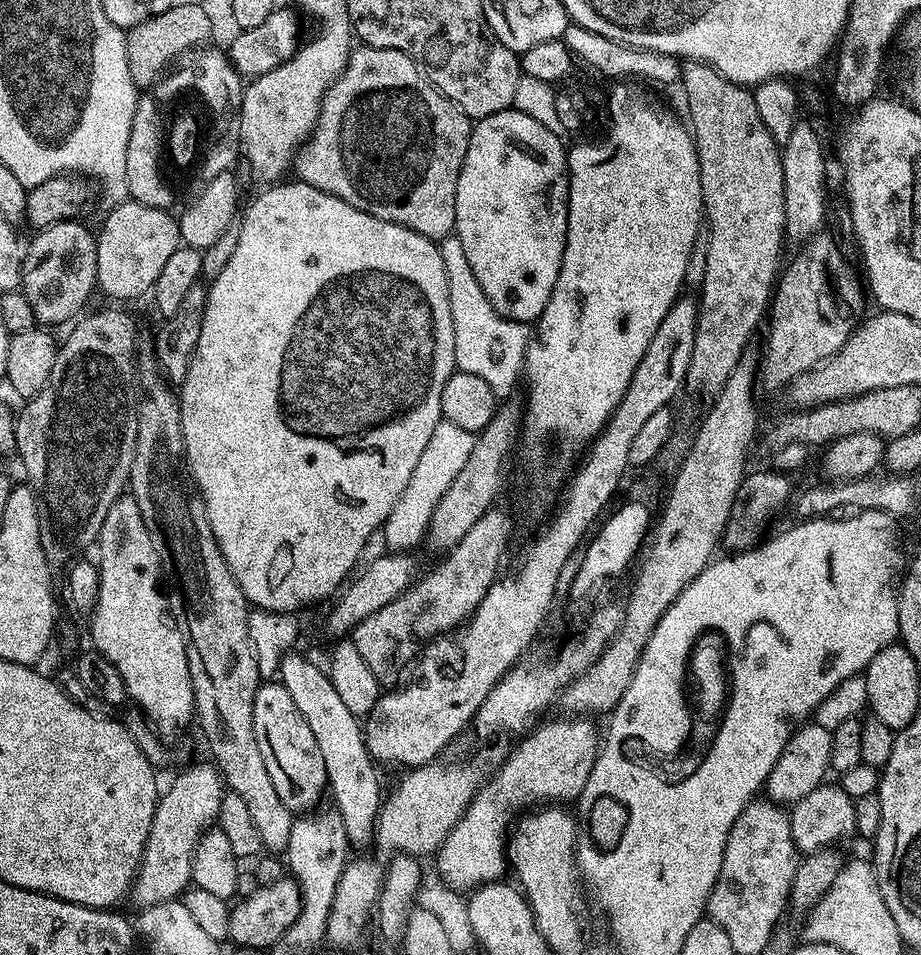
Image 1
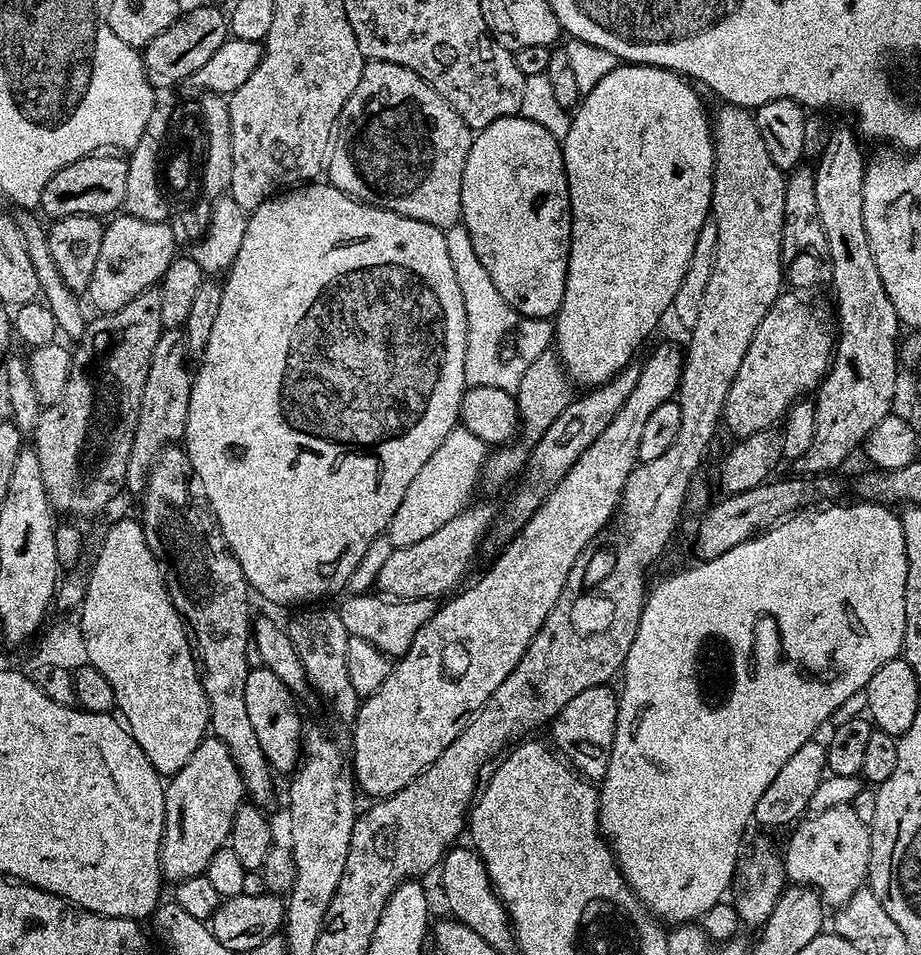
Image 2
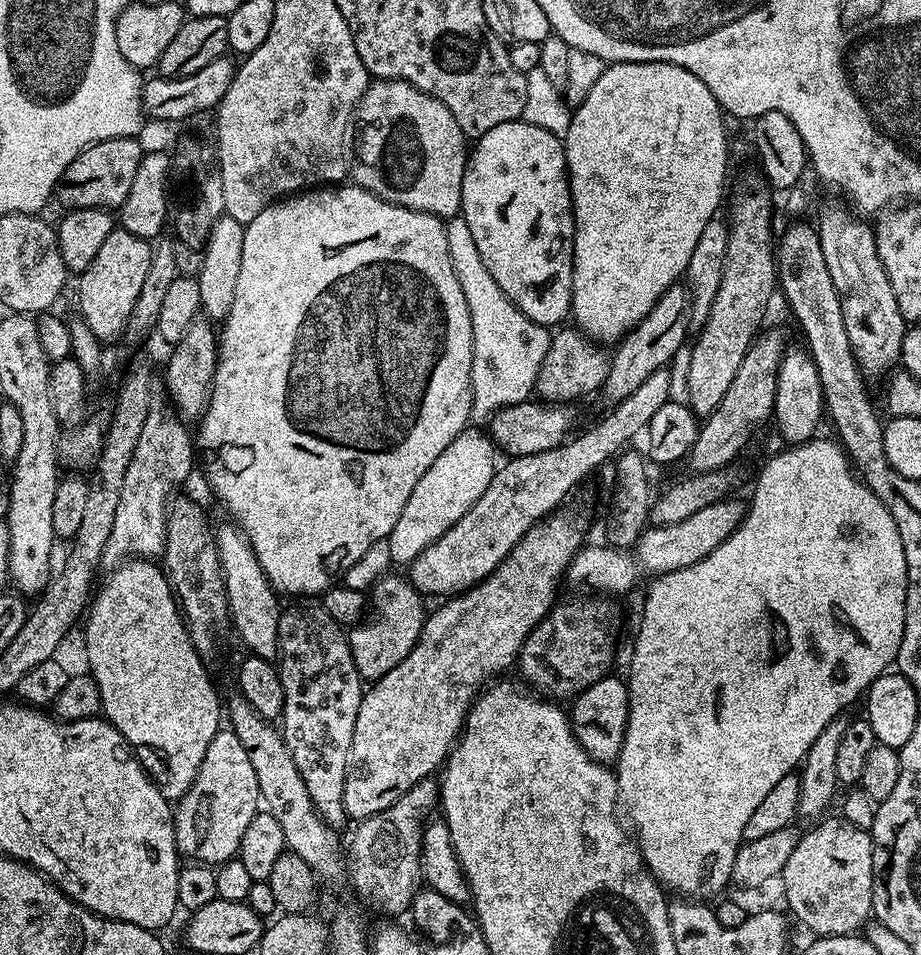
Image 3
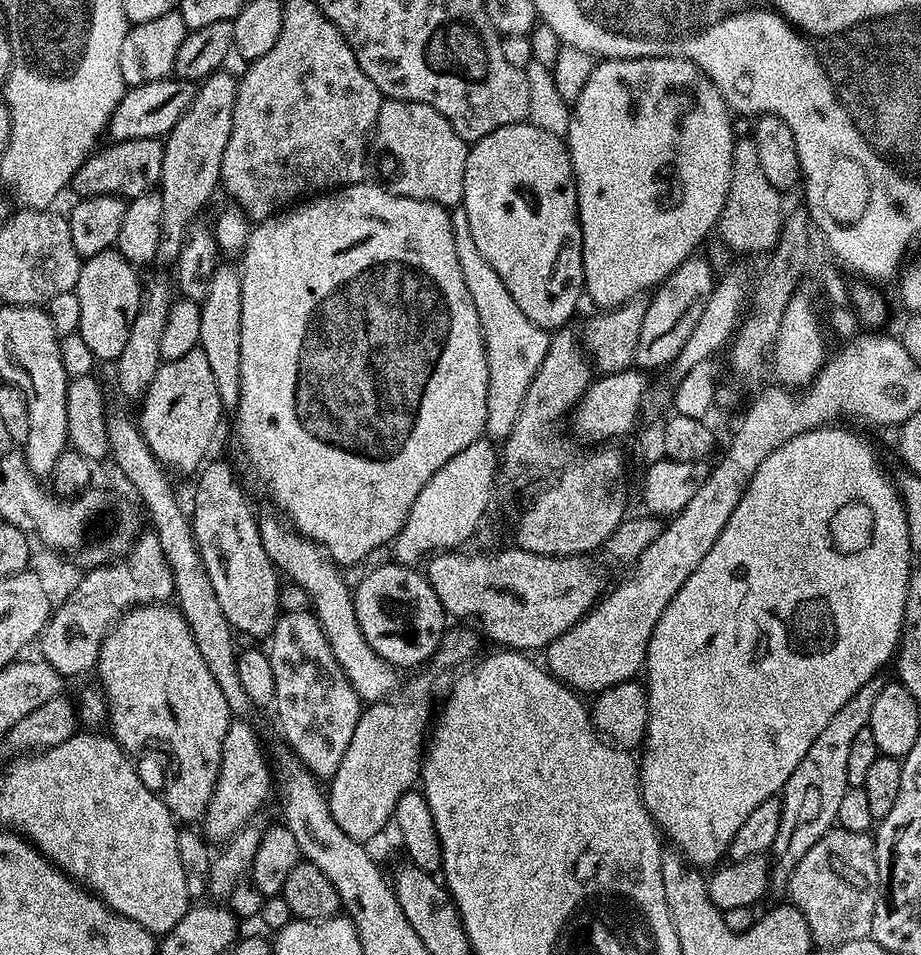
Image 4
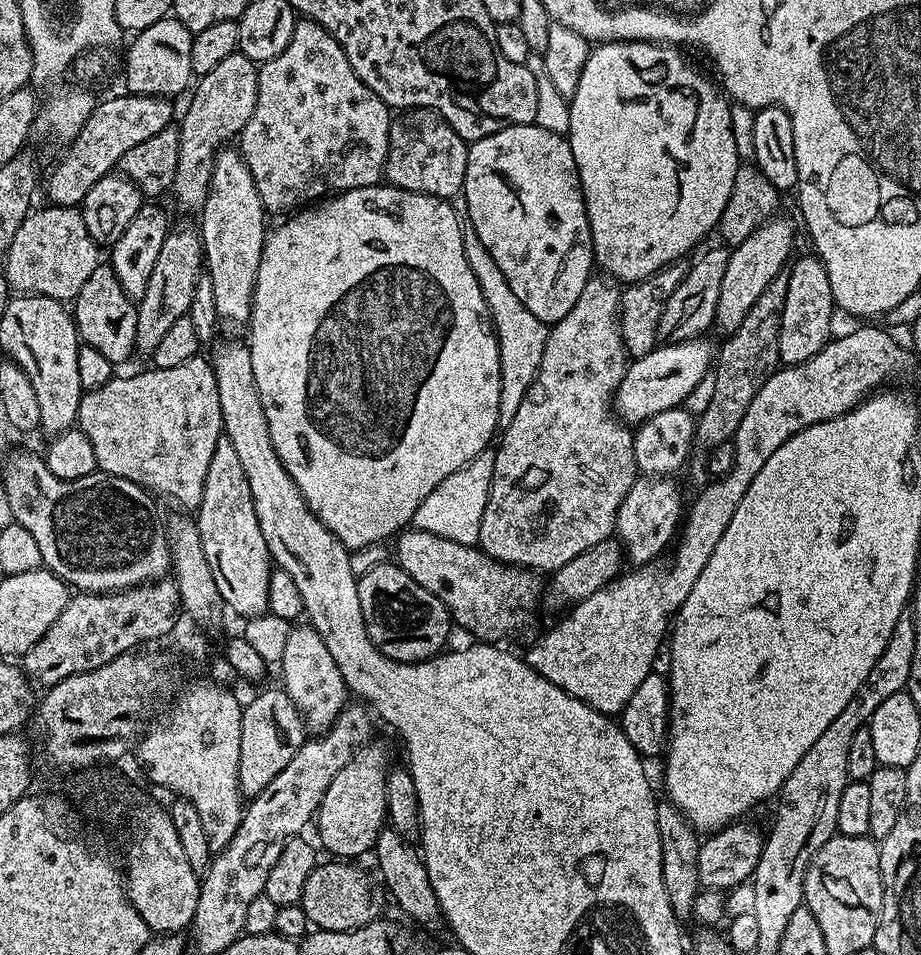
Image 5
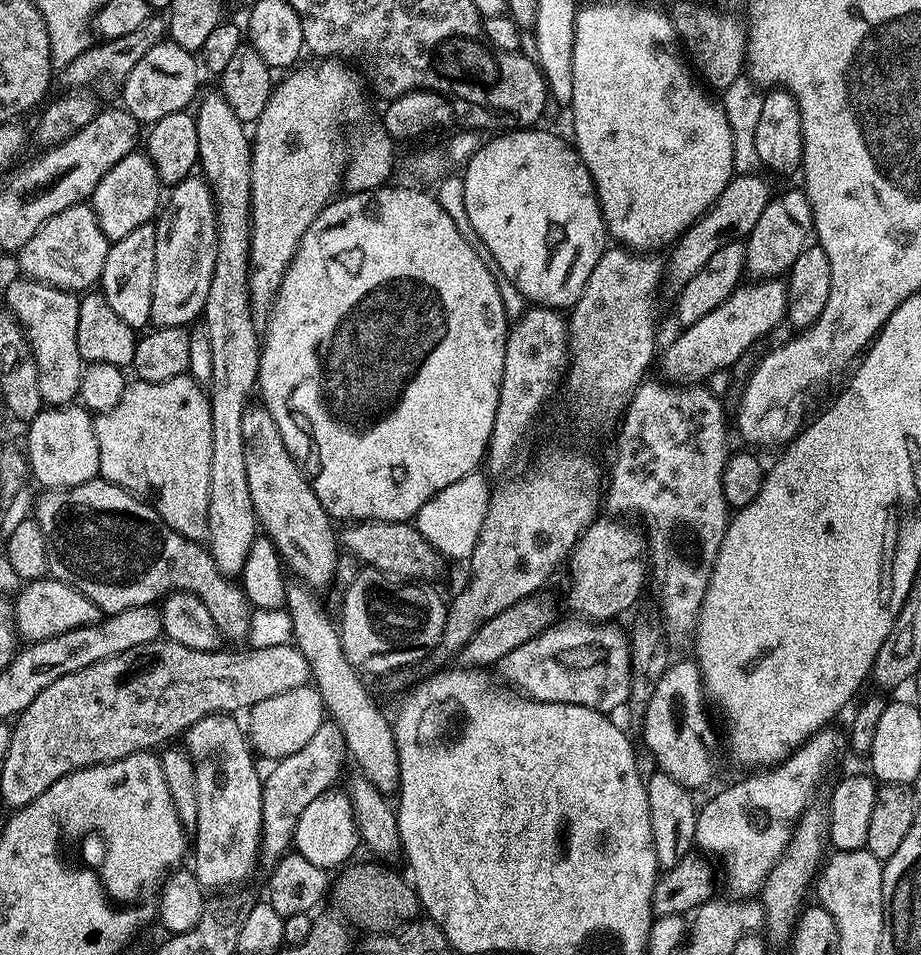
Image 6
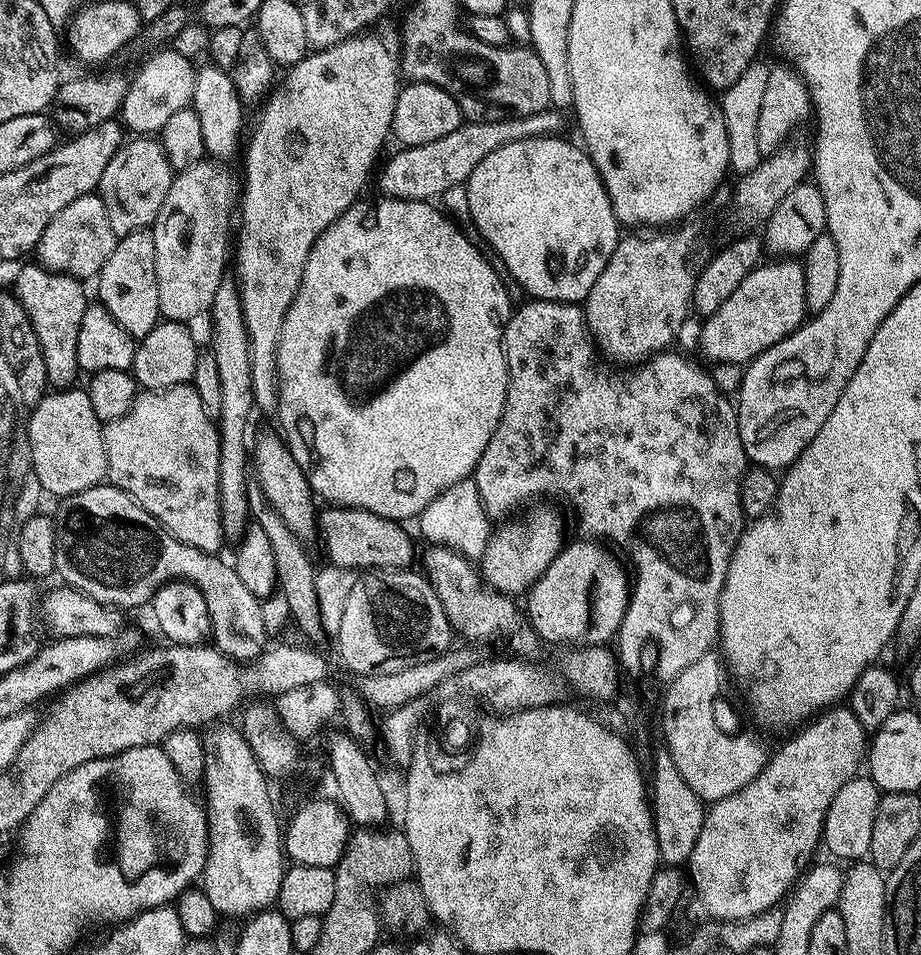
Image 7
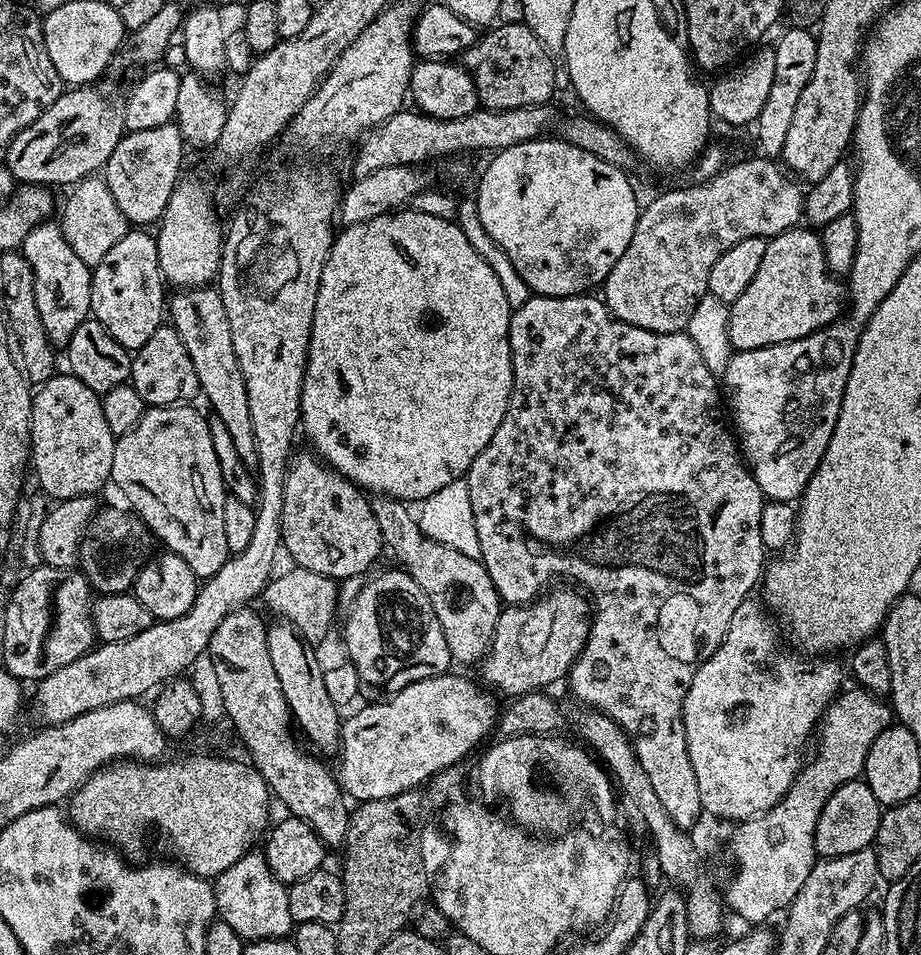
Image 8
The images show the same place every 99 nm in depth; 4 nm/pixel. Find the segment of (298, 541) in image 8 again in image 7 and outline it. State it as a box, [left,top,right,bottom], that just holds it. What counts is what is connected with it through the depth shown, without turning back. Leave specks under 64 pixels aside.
[320,506,412,570]

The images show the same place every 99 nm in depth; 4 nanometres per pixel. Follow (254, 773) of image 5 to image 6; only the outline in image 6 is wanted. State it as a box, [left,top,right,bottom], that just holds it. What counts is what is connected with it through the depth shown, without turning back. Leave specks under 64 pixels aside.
[246,686,326,762]

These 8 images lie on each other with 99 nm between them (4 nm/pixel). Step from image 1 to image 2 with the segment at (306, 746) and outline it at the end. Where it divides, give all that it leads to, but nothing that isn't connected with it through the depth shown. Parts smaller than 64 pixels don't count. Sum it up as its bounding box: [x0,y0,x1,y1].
[246,666,306,774]

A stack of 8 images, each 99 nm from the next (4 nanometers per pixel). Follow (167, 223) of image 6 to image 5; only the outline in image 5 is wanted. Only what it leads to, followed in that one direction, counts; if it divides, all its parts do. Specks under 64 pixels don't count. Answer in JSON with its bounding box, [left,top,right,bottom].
[136,227,205,354]

